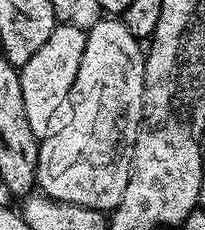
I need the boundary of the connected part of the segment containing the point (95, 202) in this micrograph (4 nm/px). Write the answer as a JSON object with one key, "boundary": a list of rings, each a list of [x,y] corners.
{"boundary":[[[103,17],[99,23],[92,25],[86,32],[86,44],[84,45],[84,57],[80,57],[80,73],[76,73],[76,81],[70,90],[68,100],[68,111],[70,116],[66,119],[63,127],[55,126],[38,144],[38,182],[37,190],[48,198],[56,201],[68,202],[76,206],[84,206],[88,209],[109,213],[116,205],[120,205],[120,197],[124,197],[124,189],[128,185],[130,176],[130,158],[134,152],[134,142],[142,126],[142,98],[144,97],[144,69],[146,68],[146,56],[143,44],[128,29],[118,17]]]}

